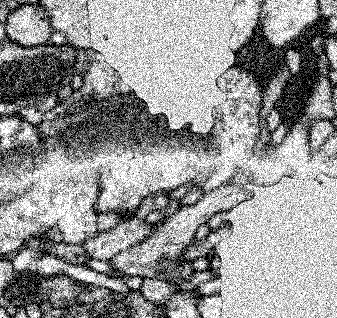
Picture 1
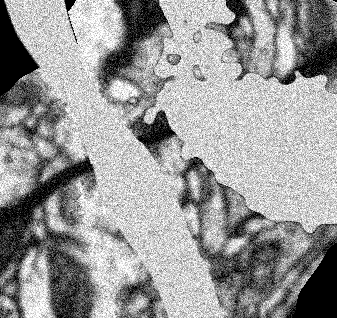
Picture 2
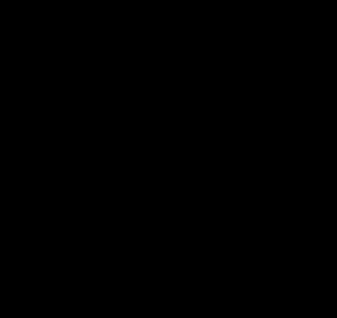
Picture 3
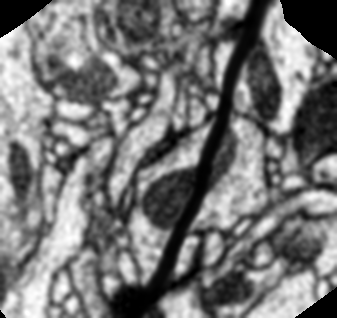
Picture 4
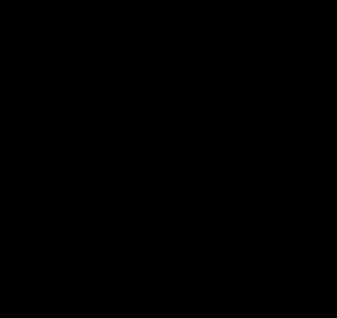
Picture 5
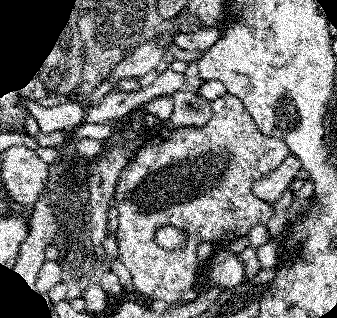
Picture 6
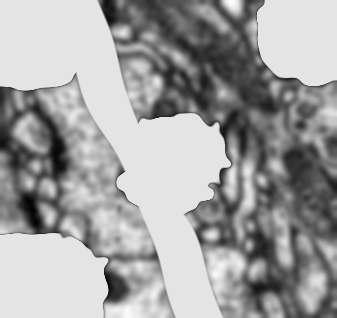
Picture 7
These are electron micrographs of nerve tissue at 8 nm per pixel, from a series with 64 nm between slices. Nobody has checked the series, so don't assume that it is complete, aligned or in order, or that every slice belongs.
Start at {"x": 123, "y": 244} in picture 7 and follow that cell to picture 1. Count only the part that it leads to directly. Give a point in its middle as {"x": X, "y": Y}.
{"x": 121, "y": 142}

